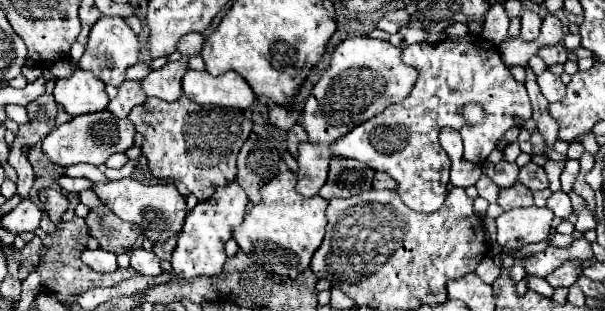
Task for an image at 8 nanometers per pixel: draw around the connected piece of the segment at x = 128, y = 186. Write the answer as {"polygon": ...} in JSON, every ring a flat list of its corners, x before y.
{"polygon":[[124,178,124,180,116,180,116,182,108,182,108,184,94,184,94,192,98,194,98,198,124,222,136,224,142,230,150,230,150,240,156,244,162,240,168,240,170,236,178,236,182,232,182,224,186,218,186,198,176,190,174,184,156,184,156,186,148,186,142,184,138,180,132,178]]}

